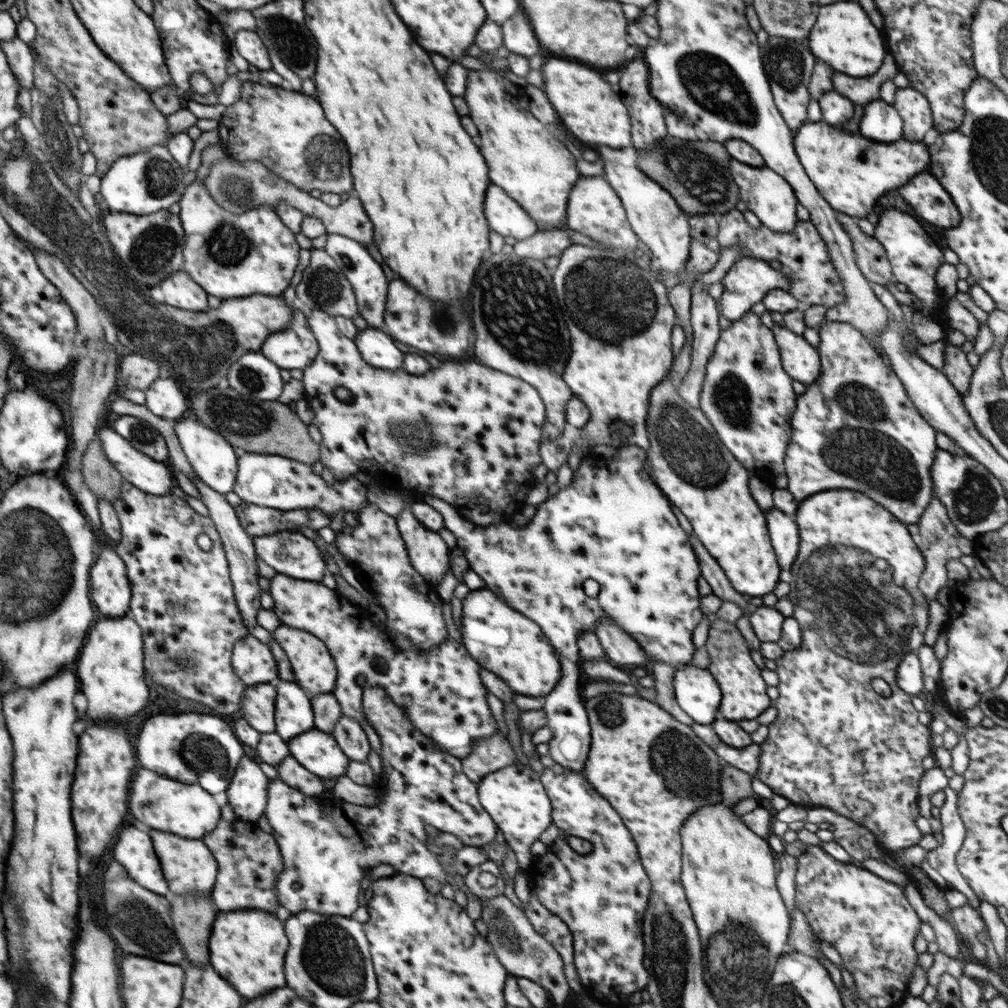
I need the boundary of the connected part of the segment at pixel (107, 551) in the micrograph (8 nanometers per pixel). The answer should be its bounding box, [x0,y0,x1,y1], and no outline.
[92,544,130,617]

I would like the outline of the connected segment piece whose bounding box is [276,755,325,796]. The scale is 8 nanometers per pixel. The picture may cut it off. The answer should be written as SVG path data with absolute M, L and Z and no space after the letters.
M292 755L286 756L276 767L280 780L306 796L320 795L325 789L324 779L300 766Z

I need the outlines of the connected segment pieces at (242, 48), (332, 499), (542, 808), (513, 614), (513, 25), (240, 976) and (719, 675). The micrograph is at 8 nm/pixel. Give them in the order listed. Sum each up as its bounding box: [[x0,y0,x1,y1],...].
[[230,30,272,71],[233,451,367,517],[477,763,553,870],[462,588,562,697],[501,10,542,58],[210,910,288,1001],[704,613,771,722]]

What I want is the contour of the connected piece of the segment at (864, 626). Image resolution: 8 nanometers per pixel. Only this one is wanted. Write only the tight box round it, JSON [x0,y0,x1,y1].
[754,490,934,853]

